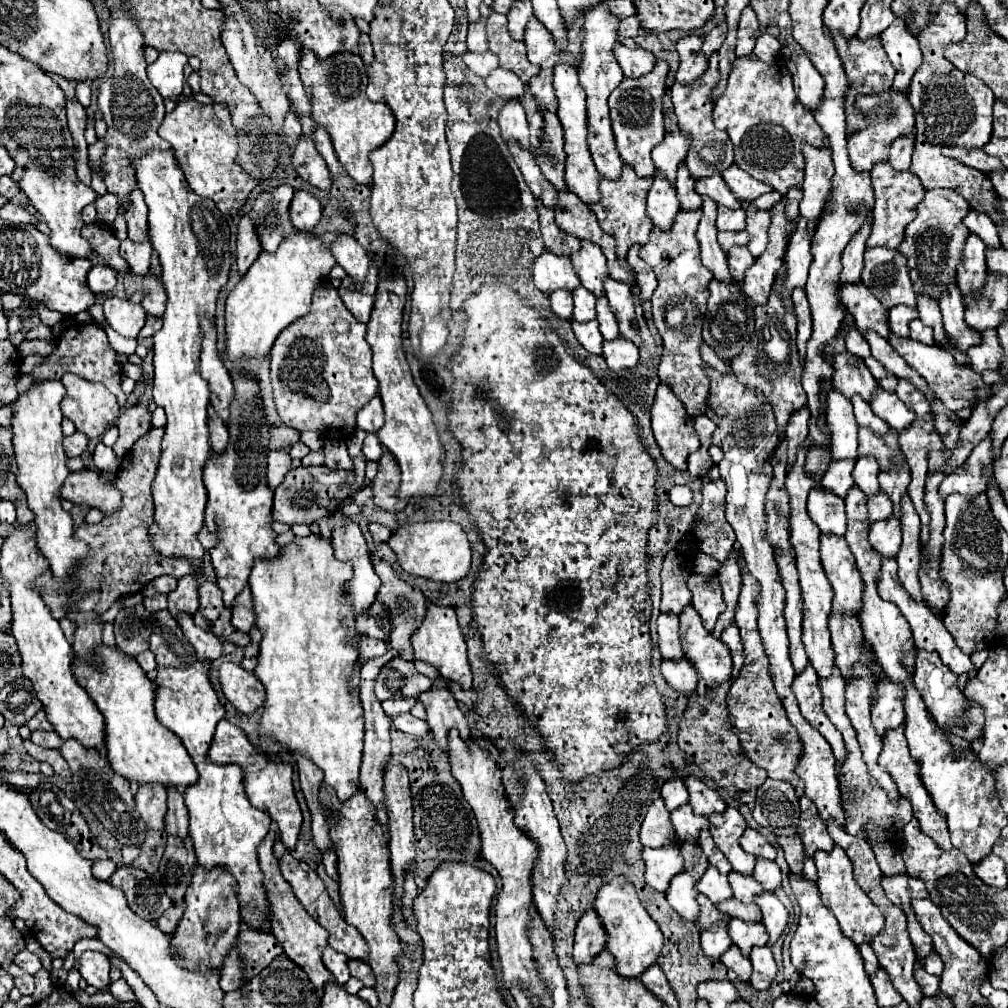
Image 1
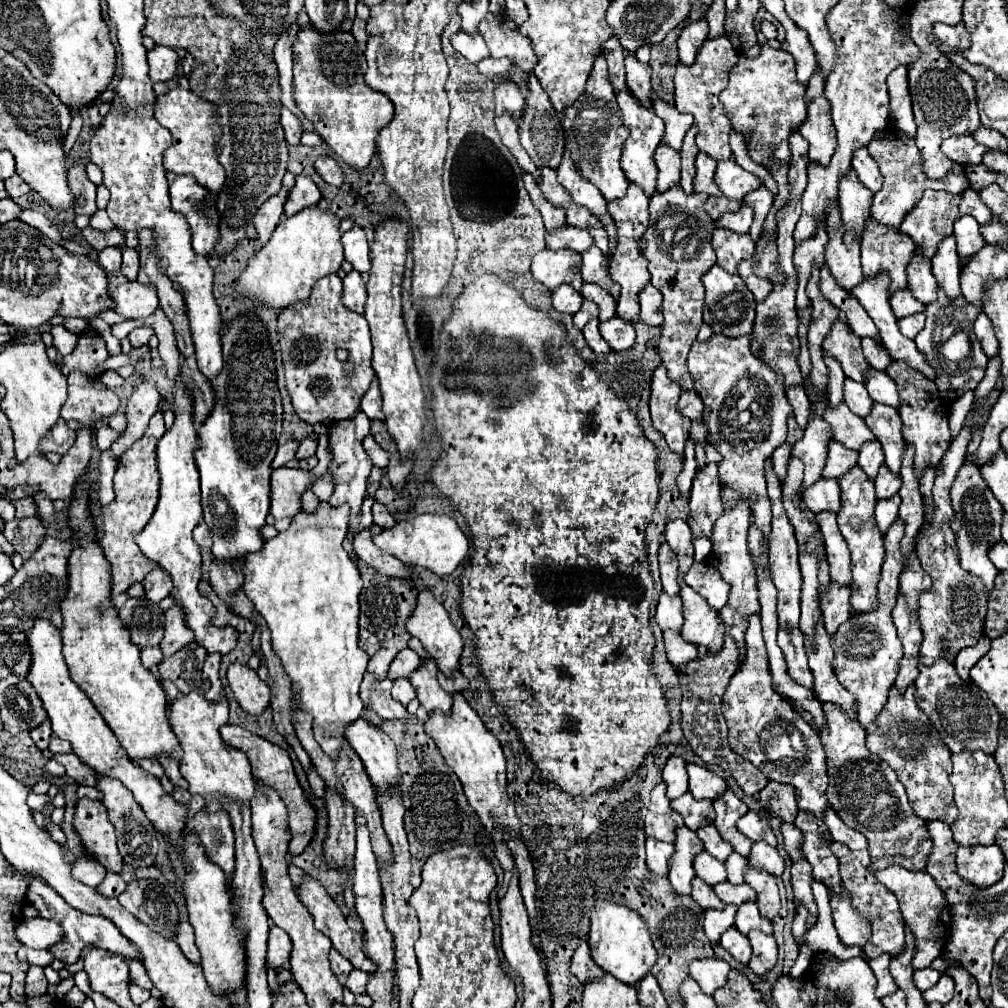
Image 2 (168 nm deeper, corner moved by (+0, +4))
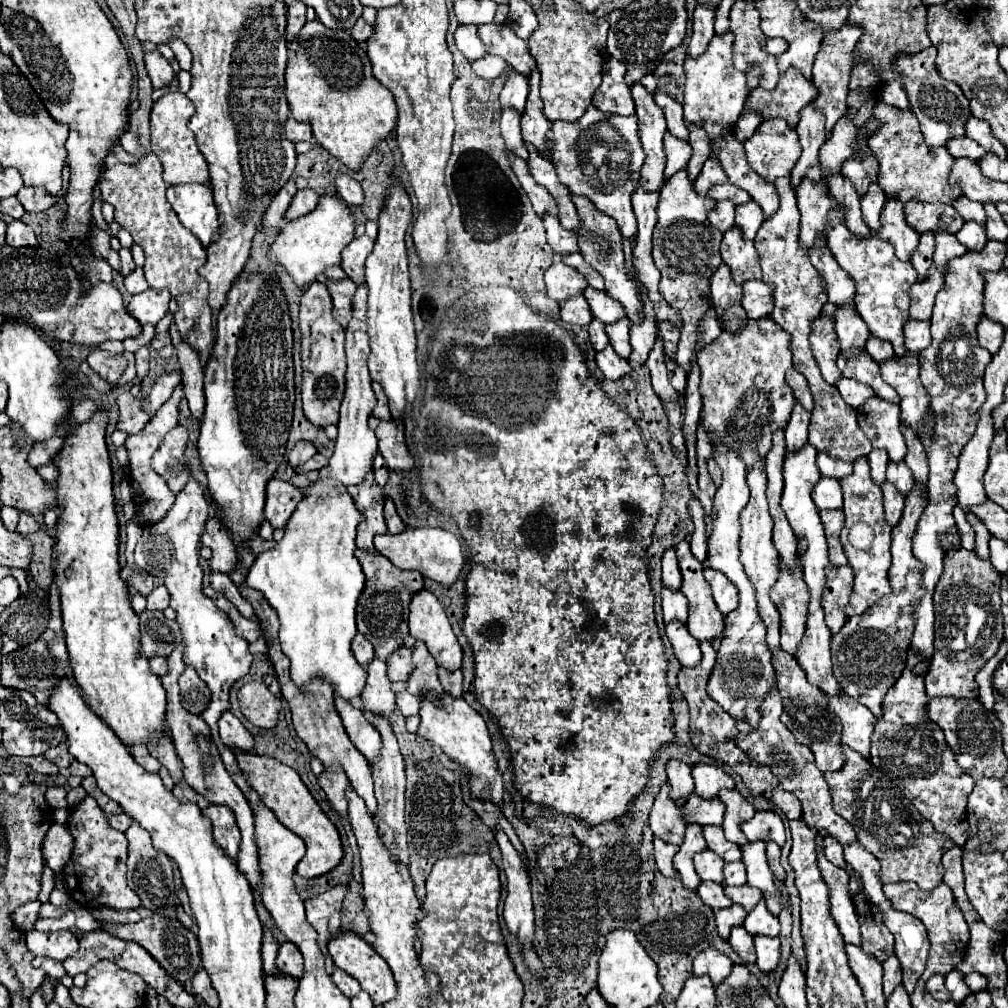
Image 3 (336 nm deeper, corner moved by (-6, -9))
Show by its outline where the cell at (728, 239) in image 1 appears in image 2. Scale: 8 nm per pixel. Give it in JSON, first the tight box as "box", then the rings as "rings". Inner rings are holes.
{"box":[717,202,753,232],"rings":[[[741,202],[741,208],[737,212],[727,212],[725,216],[721,216],[721,220],[717,220],[717,224],[721,228],[729,228],[733,232],[749,232],[749,226],[753,222],[753,210],[749,206],[745,206],[745,202]]]}

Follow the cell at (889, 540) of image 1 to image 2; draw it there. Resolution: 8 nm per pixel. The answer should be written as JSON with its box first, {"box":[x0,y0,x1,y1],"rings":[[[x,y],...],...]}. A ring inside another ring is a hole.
{"box":[875,496,901,534],"rings":[[[891,496],[889,500],[877,500],[877,508],[875,508],[875,522],[879,526],[879,530],[885,534],[887,528],[893,524],[893,520],[897,518],[899,512],[899,504],[901,498],[899,496]]]}

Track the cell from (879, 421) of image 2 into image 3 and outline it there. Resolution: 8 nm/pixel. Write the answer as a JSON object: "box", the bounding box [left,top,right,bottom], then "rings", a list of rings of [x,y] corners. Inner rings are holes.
{"box":[857,397,907,463],"rings":[[[879,397],[867,401],[857,413],[859,427],[871,439],[873,447],[885,449],[893,463],[901,463],[907,453],[899,413],[901,409],[897,405],[887,405],[887,401]]]}

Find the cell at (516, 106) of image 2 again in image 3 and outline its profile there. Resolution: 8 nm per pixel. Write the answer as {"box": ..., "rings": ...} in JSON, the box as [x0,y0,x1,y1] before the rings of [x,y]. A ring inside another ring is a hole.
{"box":[499,69,529,113],"rings":[[[513,69],[507,73],[507,83],[499,95],[501,107],[513,107],[515,111],[523,113],[525,111],[525,101],[527,101],[527,93],[529,93],[529,83],[527,77],[515,73]]]}

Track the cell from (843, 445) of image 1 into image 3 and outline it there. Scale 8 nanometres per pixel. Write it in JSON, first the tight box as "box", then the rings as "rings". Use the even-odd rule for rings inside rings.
{"box":[809,317,841,383],"rings":[[[817,317],[815,325],[811,325],[809,337],[815,361],[829,383],[837,383],[841,379],[841,371],[837,369],[837,355],[839,355],[839,341],[835,341],[835,321],[829,317]]]}

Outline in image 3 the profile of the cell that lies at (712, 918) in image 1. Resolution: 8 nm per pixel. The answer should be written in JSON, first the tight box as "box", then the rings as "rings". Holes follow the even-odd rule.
{"box":[697,881,733,911],"rings":[[[703,881],[703,883],[699,885],[699,889],[697,889],[697,895],[699,895],[701,901],[703,901],[705,905],[709,905],[713,911],[717,911],[717,909],[727,909],[727,907],[733,905],[731,899],[725,897],[723,887],[721,887],[719,883]]]}

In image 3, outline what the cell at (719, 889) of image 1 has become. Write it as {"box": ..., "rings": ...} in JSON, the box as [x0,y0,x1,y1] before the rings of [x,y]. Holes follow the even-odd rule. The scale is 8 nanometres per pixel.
{"box":[695,849,725,885],"rings":[[[709,849],[695,855],[695,871],[703,881],[713,881],[723,885],[723,865],[725,861],[719,855],[711,853]]]}

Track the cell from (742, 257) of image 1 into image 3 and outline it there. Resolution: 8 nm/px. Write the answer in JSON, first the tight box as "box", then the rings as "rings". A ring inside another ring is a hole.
{"box":[721,229,761,285],"rings":[[[729,229],[723,233],[721,241],[721,257],[723,263],[729,265],[733,281],[741,285],[747,279],[759,279],[761,277],[761,267],[759,267],[759,257],[753,241],[743,241],[739,229]]]}

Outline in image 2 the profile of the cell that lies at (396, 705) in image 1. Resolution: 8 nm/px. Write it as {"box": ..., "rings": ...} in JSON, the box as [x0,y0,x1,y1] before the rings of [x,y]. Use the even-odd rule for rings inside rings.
{"box":[391,678,415,706],"rings":[[[407,678],[395,680],[395,682],[393,682],[393,690],[391,690],[391,694],[393,694],[393,698],[395,698],[397,702],[401,702],[403,706],[407,706],[407,704],[415,698],[413,686],[409,684],[409,680],[407,680]]]}

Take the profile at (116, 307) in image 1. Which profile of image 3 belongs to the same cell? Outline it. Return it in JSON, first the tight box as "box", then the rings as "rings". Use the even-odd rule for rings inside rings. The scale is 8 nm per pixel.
{"box":[127,287,171,325],"rings":[[[149,287],[147,291],[131,297],[131,301],[127,305],[127,311],[141,325],[145,325],[145,323],[155,325],[167,315],[169,299],[171,299],[171,293],[167,289],[151,289]]]}

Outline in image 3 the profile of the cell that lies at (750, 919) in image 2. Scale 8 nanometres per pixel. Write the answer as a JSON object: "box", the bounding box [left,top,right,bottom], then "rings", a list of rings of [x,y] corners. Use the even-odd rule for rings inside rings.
{"box":[743,901,779,937],"rings":[[[761,901],[747,917],[745,917],[745,923],[743,927],[753,935],[767,935],[767,937],[779,937],[779,921],[777,917],[773,917],[767,907],[765,907],[765,901]]]}

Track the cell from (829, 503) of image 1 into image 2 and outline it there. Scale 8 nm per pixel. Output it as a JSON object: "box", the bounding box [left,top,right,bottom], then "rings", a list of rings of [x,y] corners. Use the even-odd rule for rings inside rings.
{"box":[803,478,841,512],"rings":[[[821,478],[817,484],[811,484],[803,492],[803,502],[811,512],[839,512],[841,498],[839,498],[839,484],[833,478]]]}

